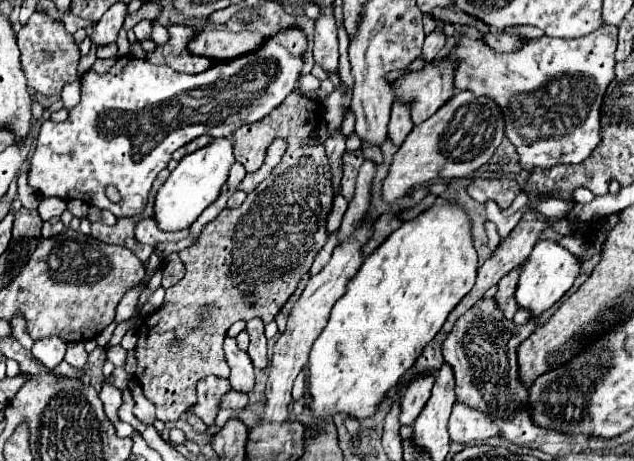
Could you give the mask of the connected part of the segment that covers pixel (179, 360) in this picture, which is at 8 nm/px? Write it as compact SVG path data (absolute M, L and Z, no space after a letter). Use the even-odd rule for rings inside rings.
M294 92L290 98L286 98L286 102L282 102L282 106L278 106L278 110L274 110L274 114L270 114L270 118L262 118L262 122L254 122L254 126L240 126L232 134L235 159L244 164L246 172L254 172L262 166L266 148L276 136L284 136L288 140L288 150L276 170L248 194L238 210L222 210L212 222L202 228L196 244L180 252L180 258L186 266L186 276L166 290L166 298L160 310L144 318L138 328L136 380L142 384L146 398L156 404L158 420L178 420L186 408L196 402L196 382L200 378L206 378L208 374L228 378L230 370L222 354L226 330L236 320L250 320L256 316L260 316L266 324L272 322L280 308L294 294L300 278L308 274L318 250L326 244L326 220L334 200L332 172L322 144L316 138L310 138L320 124L320 114L320 102ZM238 290L254 290L254 294L258 294L256 306L242 302L238 298ZM172 338L182 338L182 344L170 348Z

